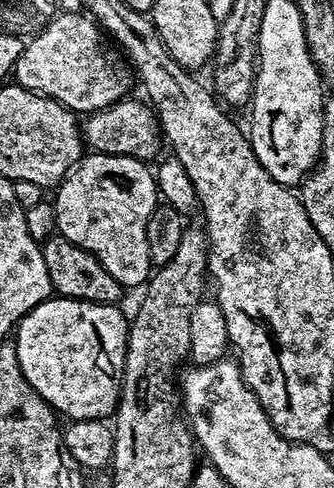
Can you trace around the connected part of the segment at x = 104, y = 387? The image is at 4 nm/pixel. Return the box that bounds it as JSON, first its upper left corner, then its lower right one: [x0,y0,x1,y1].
[16,297,128,421]

